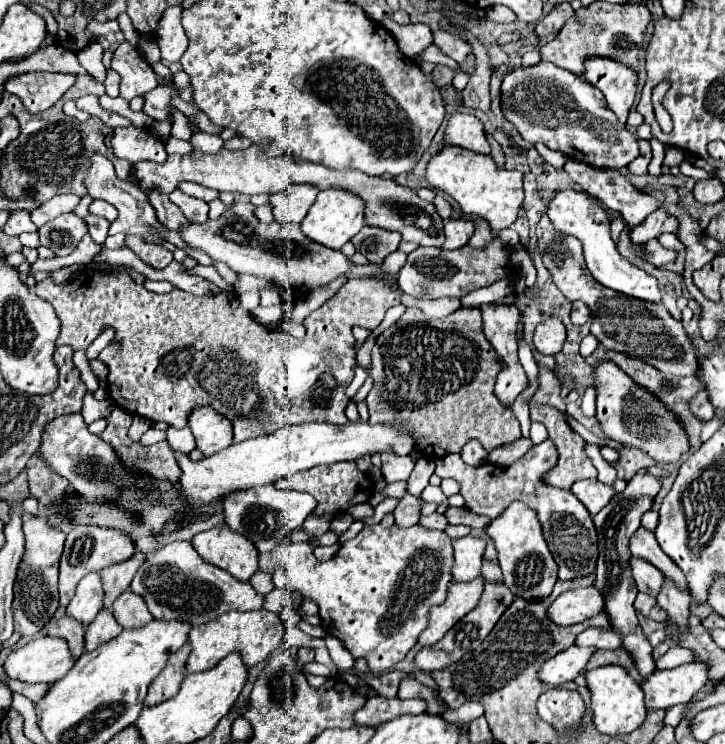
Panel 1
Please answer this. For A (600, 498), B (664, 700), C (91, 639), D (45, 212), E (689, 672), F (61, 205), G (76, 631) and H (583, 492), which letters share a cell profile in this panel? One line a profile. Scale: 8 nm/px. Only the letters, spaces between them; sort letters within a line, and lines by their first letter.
A H
B E
C
D F
G

